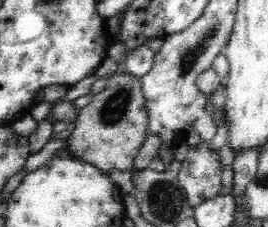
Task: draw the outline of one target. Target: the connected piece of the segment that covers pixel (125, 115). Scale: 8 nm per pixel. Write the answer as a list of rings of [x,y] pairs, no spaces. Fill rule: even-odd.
[[[115,73],[104,90],[78,111],[63,155],[88,161],[105,173],[109,170],[131,171],[148,131],[147,100],[144,99],[140,77],[132,73]]]

